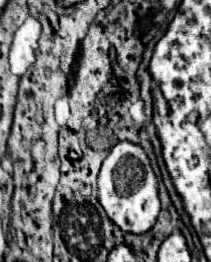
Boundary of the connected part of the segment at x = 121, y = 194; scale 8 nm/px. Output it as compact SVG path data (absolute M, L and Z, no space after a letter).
M120 140L112 146L110 154L102 162L98 174L98 200L110 220L126 232L144 234L156 222L160 212L160 198L158 198L158 182L150 164L148 154L140 144Z

